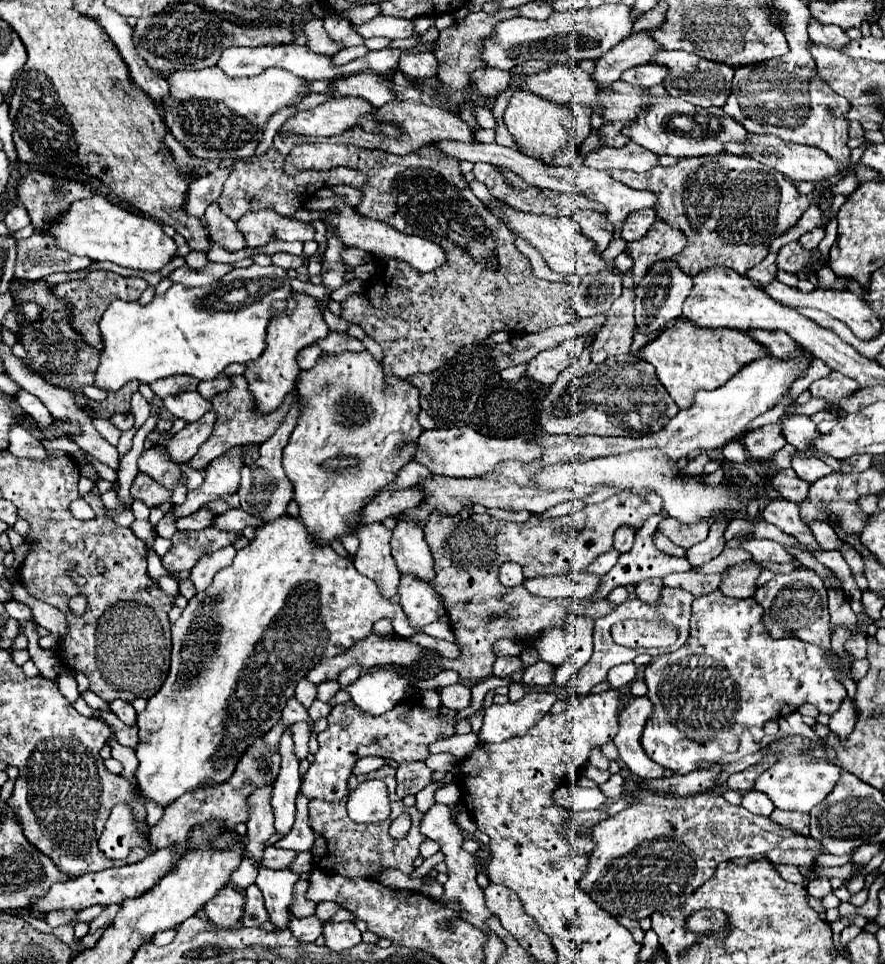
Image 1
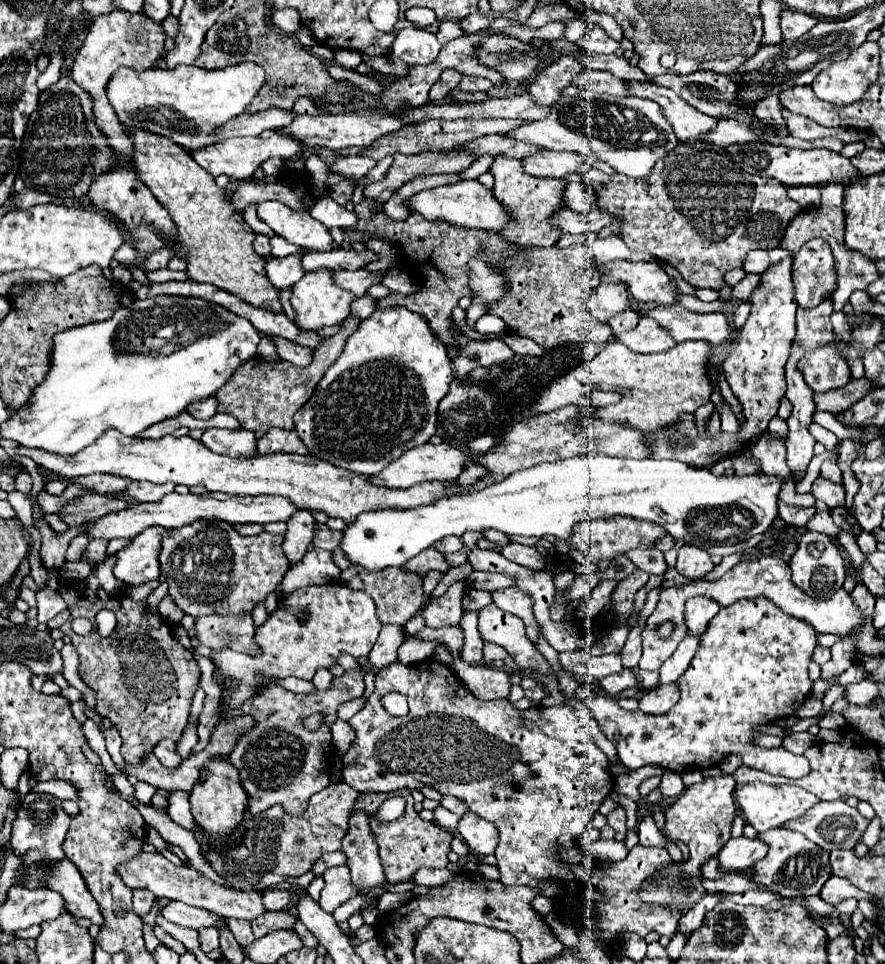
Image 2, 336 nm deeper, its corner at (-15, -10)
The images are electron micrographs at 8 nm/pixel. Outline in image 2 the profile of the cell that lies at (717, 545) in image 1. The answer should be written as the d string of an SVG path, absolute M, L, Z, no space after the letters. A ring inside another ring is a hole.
M690 597L690 601L686 601L686 625L688 625L688 633L704 633L706 625L710 623L710 619L722 609L722 605L718 601L714 601L712 597Z

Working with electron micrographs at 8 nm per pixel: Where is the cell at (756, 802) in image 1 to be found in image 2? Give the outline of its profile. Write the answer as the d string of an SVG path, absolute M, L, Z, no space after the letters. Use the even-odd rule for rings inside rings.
M744 835L730 839L728 845L724 845L724 849L720 851L720 865L726 871L740 871L746 869L750 865L754 865L758 859L762 859L768 853L768 845L764 841L760 841L760 837L756 839L748 839Z

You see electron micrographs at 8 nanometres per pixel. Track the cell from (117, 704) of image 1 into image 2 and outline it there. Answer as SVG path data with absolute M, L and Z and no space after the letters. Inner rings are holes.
M162 739L162 741L158 741L156 745L154 745L154 751L152 751L158 759L160 759L160 763L162 765L166 765L166 767L176 767L182 759L180 759L180 755L176 753L176 743L174 741L170 741L170 739Z

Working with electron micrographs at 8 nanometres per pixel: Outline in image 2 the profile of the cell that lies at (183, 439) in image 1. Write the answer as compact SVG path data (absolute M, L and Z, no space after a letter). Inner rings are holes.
M134 481L126 493L136 497L138 501L142 503L148 503L148 501L160 501L164 495L172 493L174 491L174 485L170 483L162 483L162 485L154 485L154 483L148 483L148 481Z

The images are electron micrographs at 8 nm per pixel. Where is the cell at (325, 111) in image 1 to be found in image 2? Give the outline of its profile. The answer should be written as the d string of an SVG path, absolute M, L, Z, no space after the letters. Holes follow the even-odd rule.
M274 131L272 137L262 139L262 137L232 137L232 139L222 139L206 149L198 149L192 151L194 161L204 167L210 175L218 177L218 175L228 175L232 179L250 179L254 175L254 171L270 157L280 157L280 159L288 159L294 157L302 147L302 141L286 135L286 133L278 133Z

